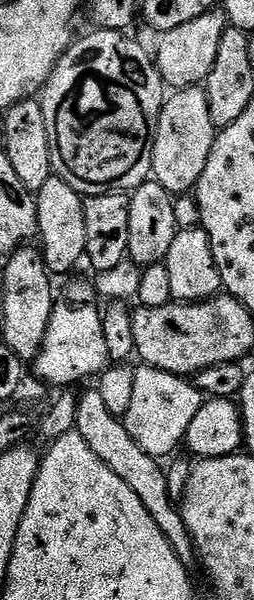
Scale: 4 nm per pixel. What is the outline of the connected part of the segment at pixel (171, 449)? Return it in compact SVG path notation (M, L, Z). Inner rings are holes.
M139 366L135 368L133 378L133 399L129 402L129 410L125 423L133 442L145 450L145 454L156 458L171 458L187 439L189 425L197 418L197 410L201 410L204 395L195 387L190 379L174 376L160 368Z

